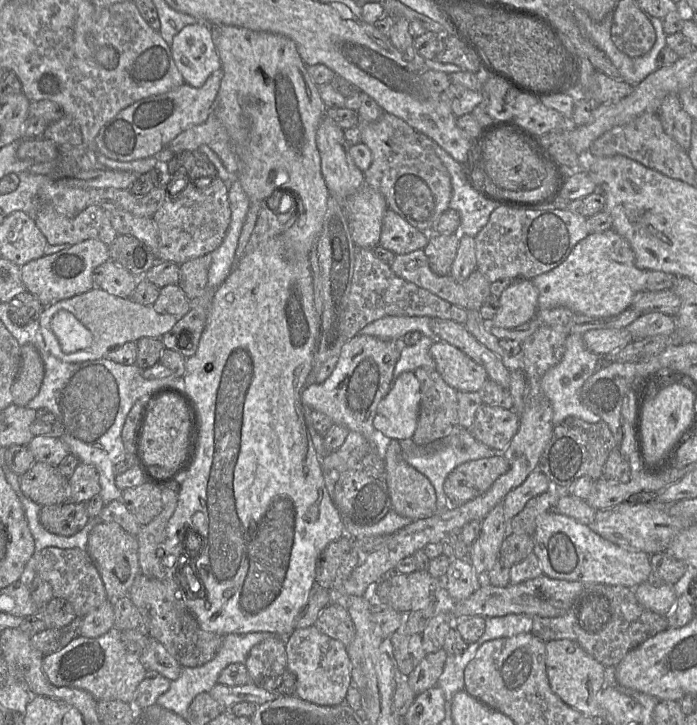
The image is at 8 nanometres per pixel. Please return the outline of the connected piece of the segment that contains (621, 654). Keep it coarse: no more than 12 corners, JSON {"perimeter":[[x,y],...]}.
{"perimeter":[[584,584],[562,616],[531,617],[604,666],[668,629],[634,588]]}

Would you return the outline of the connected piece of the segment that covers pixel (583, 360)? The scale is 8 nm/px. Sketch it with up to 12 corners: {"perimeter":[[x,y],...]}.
{"perimeter":[[583,334],[567,337],[542,391],[553,428],[570,416],[601,421],[581,402],[585,381],[603,364]]}

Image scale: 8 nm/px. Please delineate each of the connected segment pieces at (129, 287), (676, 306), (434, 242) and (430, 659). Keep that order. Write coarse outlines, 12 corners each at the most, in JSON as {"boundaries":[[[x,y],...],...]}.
{"boundaries":[[[109,259],[93,282],[111,295],[132,298],[139,278]],[[671,290],[640,291],[630,307],[641,314],[675,316],[680,298]],[[429,234],[423,250],[431,270],[450,275],[459,234]],[[427,654],[407,677],[415,695],[434,687],[448,654]]]}

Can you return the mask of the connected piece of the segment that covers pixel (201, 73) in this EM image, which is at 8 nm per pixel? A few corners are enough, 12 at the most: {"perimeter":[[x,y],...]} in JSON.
{"perimeter":[[187,25],[171,52],[185,83],[221,68],[211,28]]}

